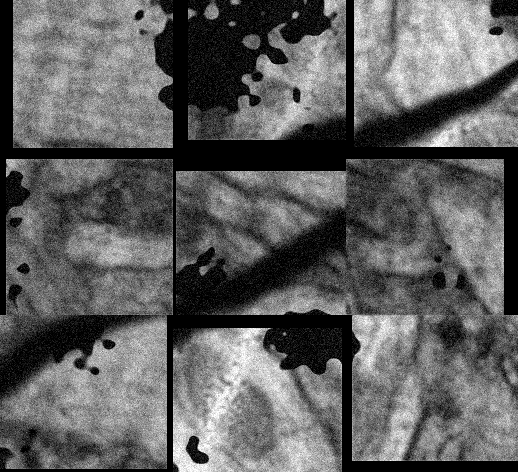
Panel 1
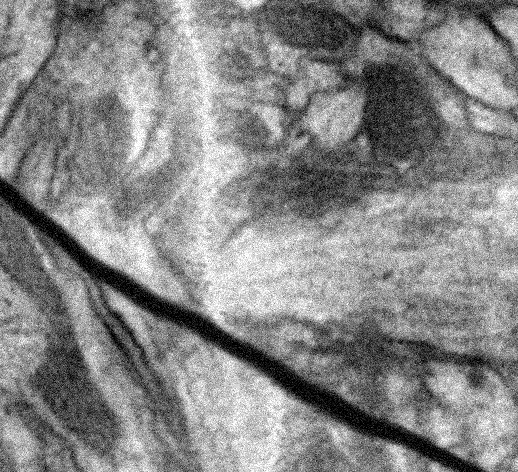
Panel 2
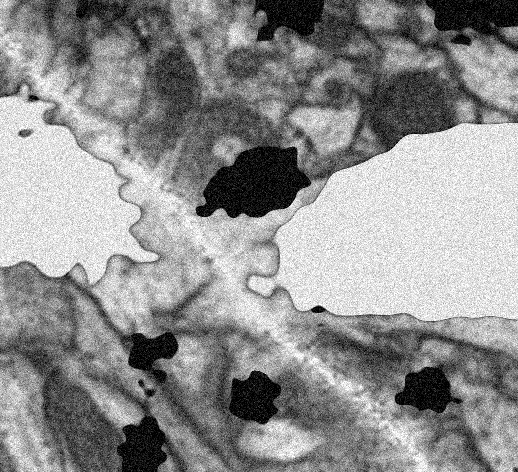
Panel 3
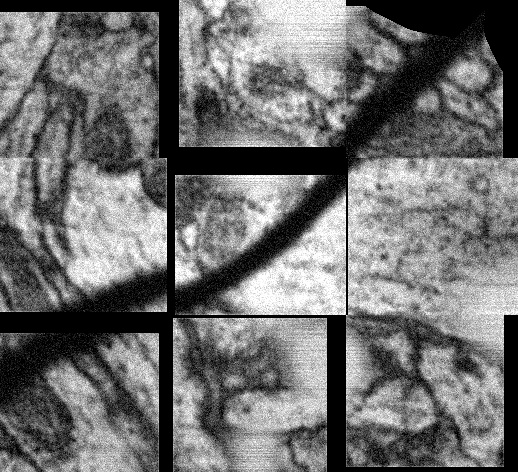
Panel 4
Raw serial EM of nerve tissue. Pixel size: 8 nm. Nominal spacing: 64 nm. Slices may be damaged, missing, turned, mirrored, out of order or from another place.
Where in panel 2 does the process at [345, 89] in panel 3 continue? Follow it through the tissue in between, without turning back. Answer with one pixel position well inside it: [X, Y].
[312, 77]

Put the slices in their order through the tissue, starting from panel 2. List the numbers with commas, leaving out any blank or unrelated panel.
2, 4, 1, 3

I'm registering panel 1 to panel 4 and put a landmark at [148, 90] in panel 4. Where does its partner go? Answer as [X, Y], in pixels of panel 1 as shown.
[517, 413]

